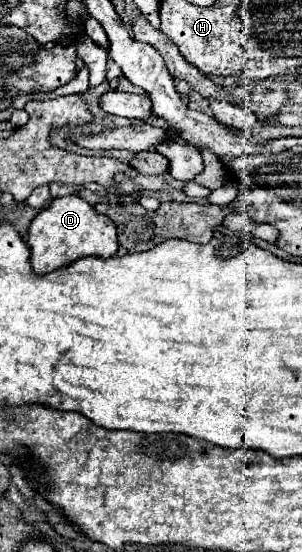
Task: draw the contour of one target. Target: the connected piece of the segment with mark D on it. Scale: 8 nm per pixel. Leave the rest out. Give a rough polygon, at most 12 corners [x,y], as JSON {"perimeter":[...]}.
{"perimeter":[[78,195],[52,199],[28,229],[38,275],[112,257],[116,225]]}

